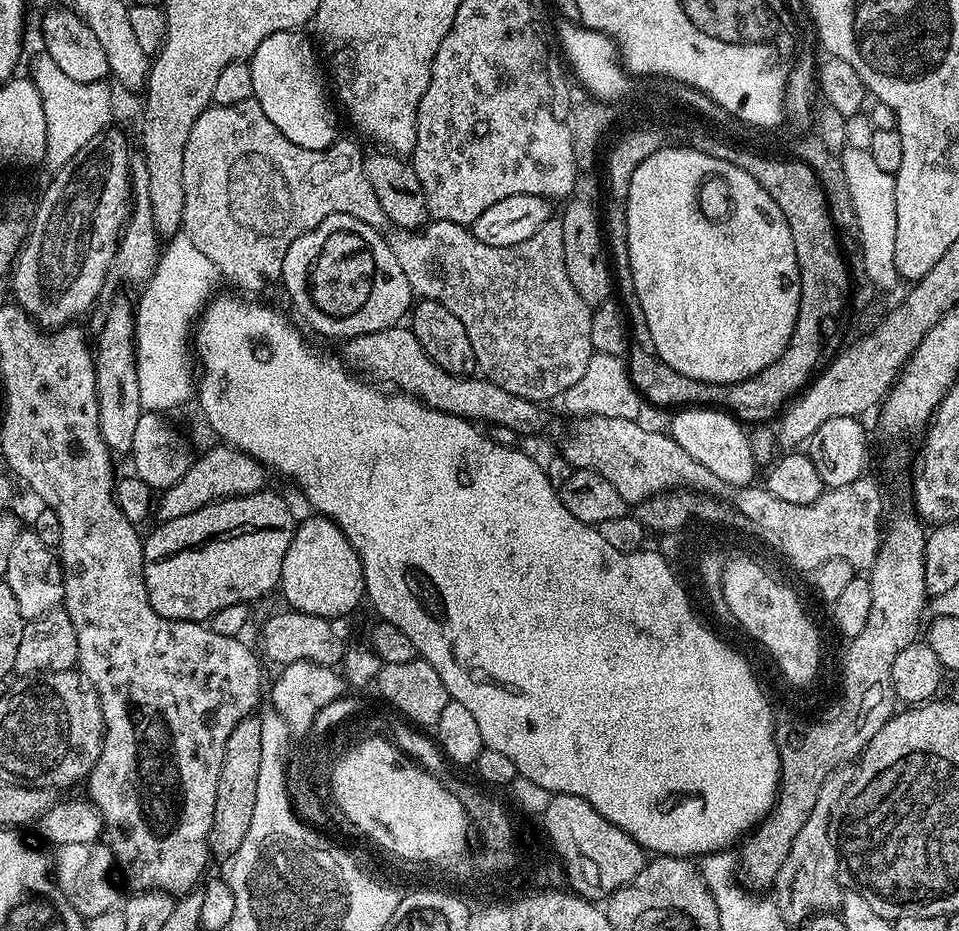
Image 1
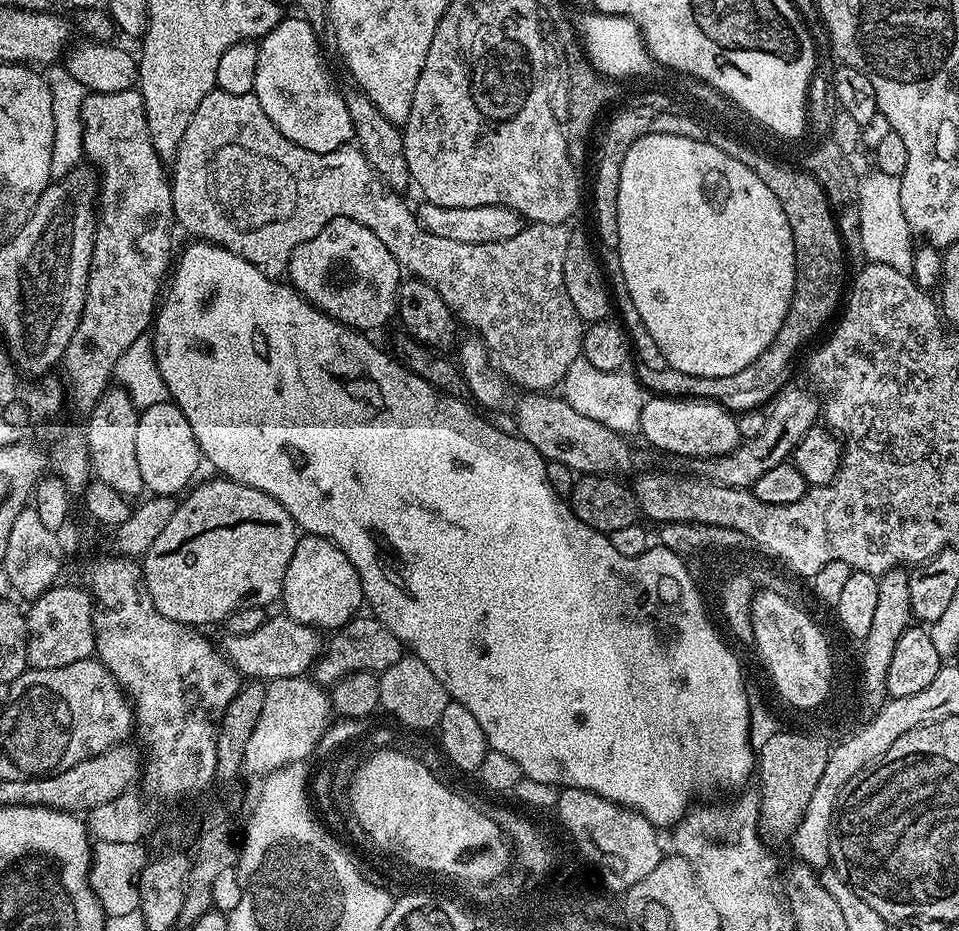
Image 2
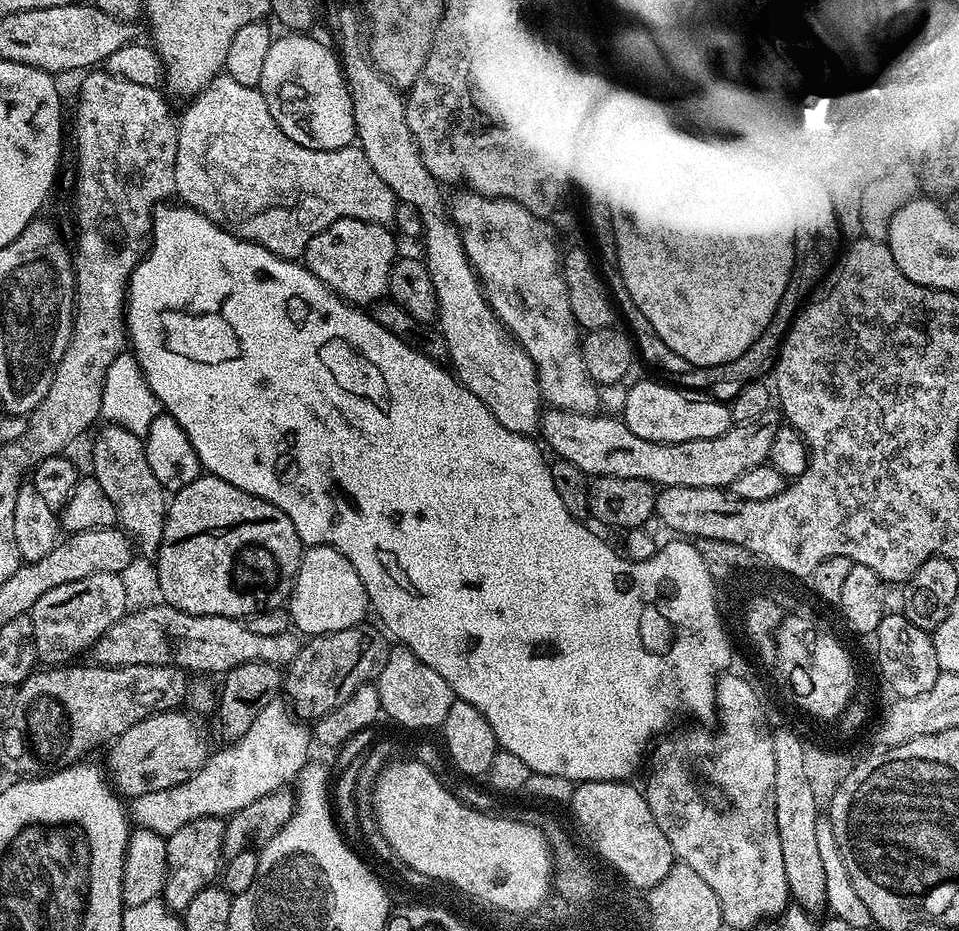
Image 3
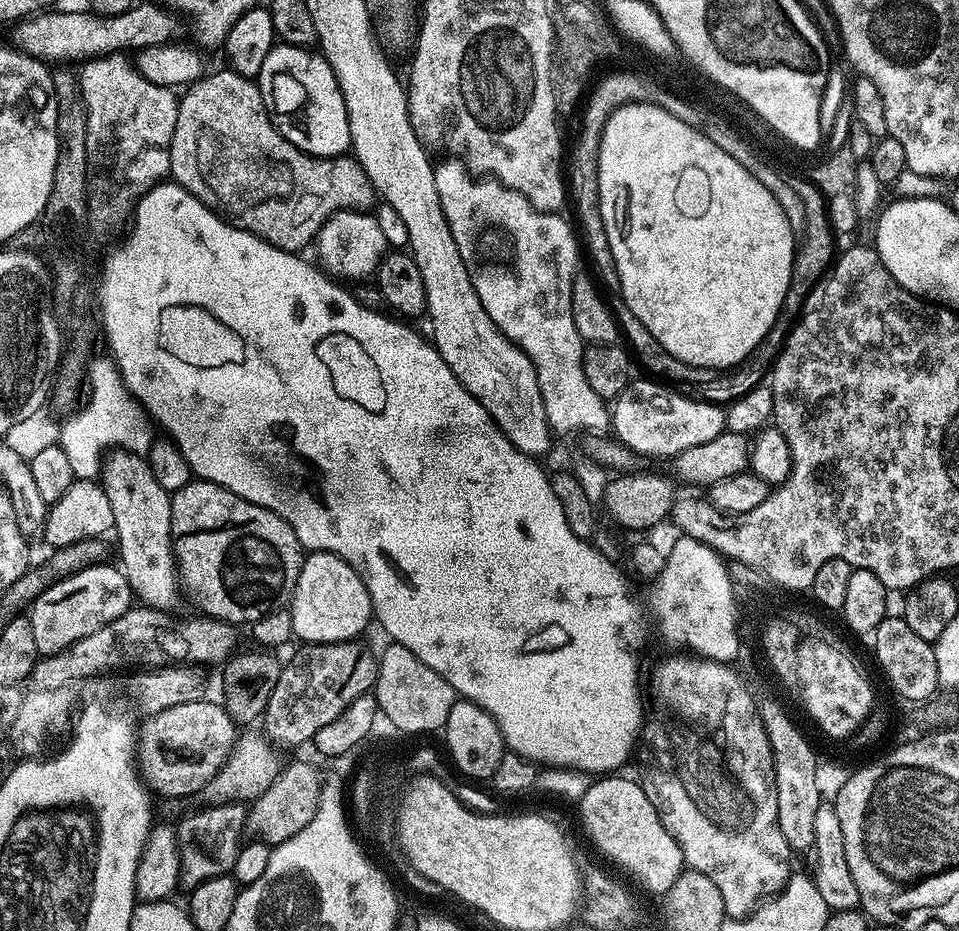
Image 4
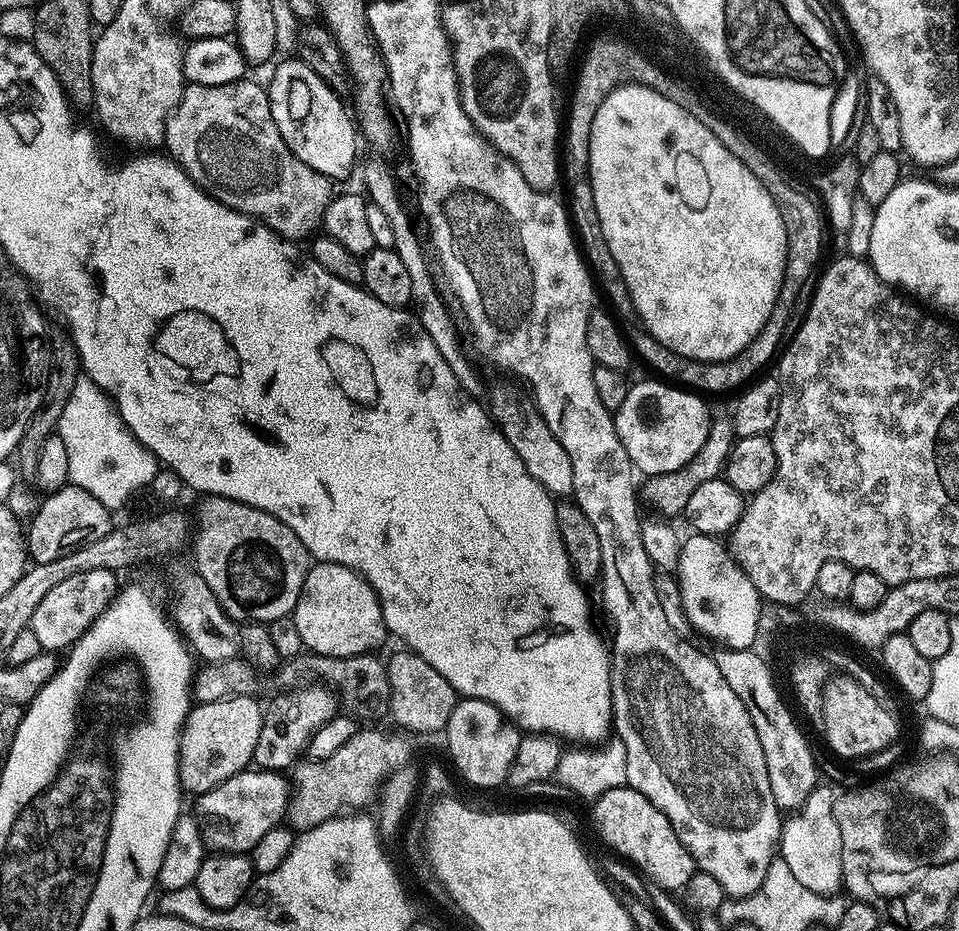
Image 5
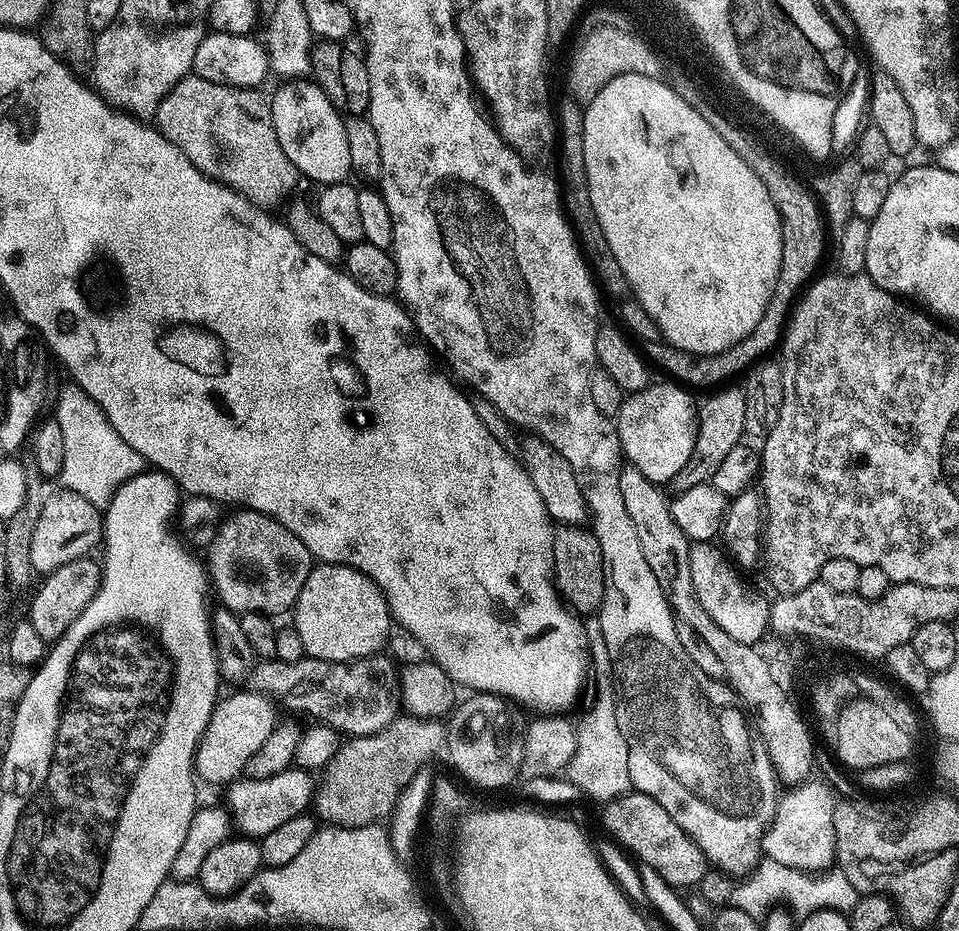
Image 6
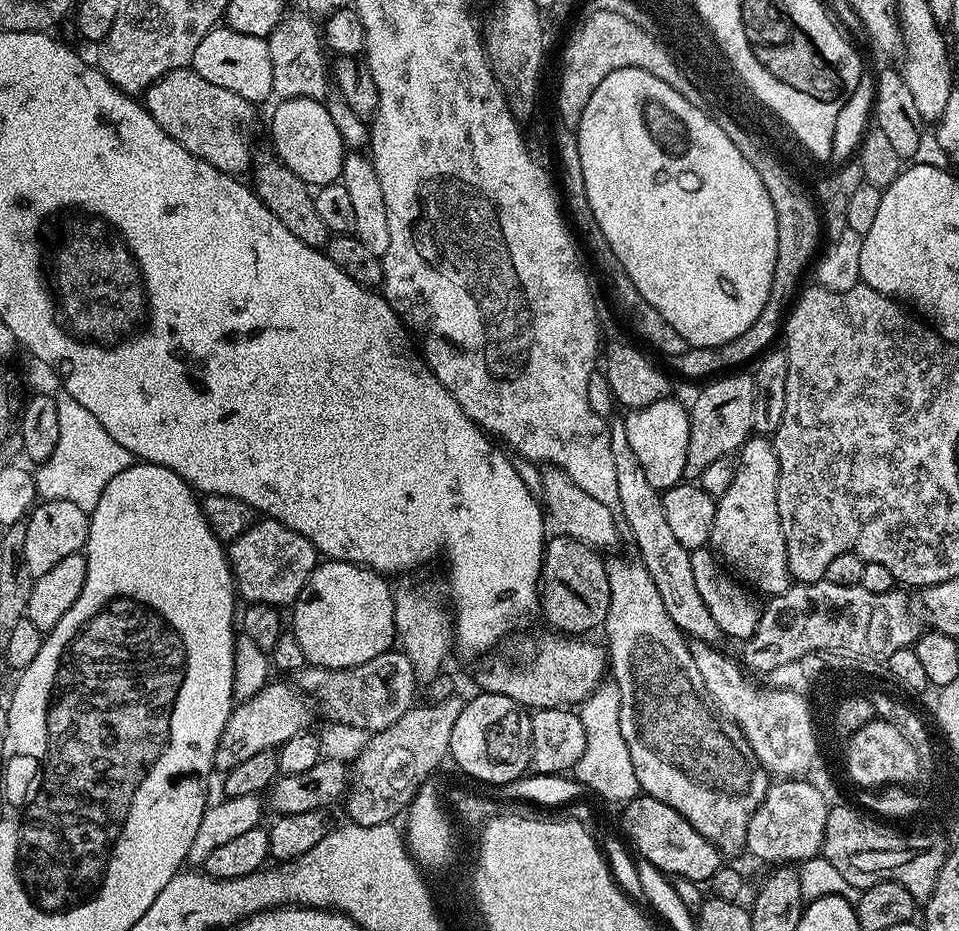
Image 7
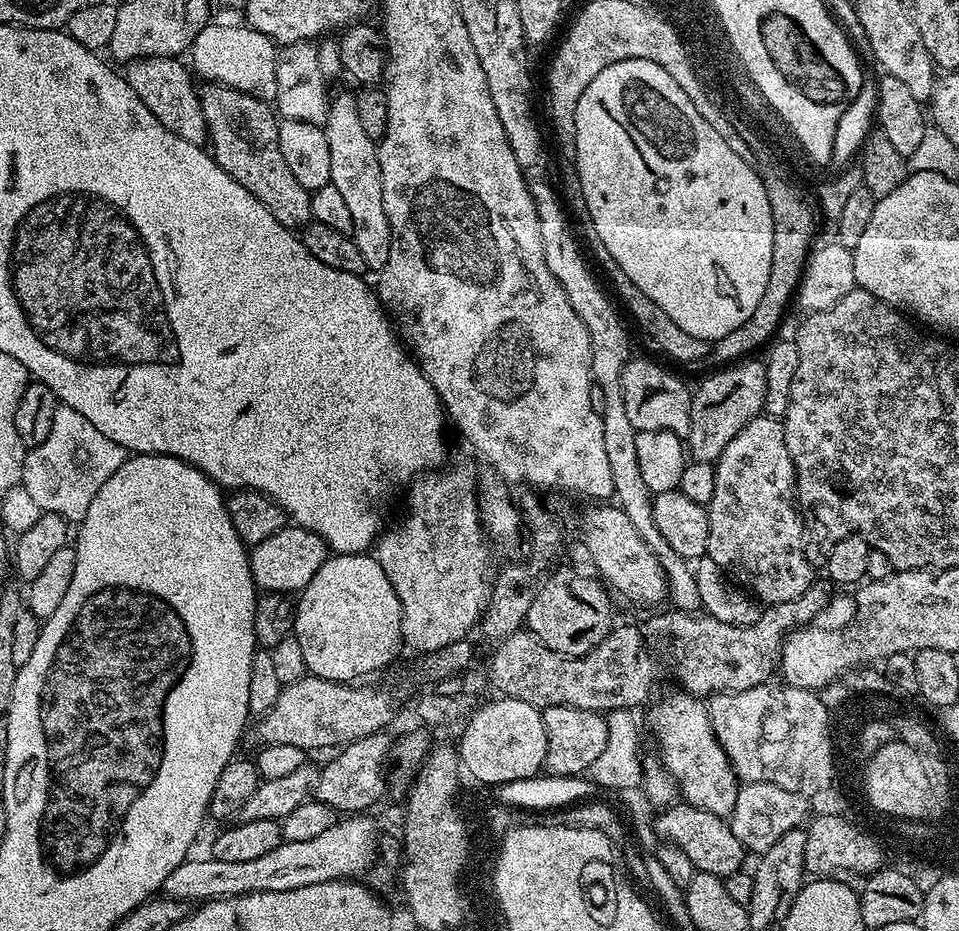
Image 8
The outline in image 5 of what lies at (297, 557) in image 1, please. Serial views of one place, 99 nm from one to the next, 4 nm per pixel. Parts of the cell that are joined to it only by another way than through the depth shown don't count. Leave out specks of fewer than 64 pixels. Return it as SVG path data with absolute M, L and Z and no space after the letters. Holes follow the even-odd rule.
M316 562L302 582L296 610L291 615L309 653L317 656L362 656L375 653L386 637L375 590L359 574L341 564Z

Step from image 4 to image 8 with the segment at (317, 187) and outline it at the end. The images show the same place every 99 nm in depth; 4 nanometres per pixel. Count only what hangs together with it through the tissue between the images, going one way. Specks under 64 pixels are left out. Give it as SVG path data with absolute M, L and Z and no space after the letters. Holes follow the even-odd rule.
M155 56L149 60L133 60L127 65L126 79L134 94L142 98L142 102L178 138L191 144L203 145L208 140L208 123L202 114L200 92L192 85L194 76L187 67L180 65L179 59L171 56Z

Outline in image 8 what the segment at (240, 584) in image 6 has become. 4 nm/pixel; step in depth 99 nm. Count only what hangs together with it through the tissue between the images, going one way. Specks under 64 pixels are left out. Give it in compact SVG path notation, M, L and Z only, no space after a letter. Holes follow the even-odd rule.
M285 526L270 538L255 544L248 558L248 565L252 571L252 582L257 589L296 594L312 581L314 574L318 574L329 555L328 545L318 534L299 526Z

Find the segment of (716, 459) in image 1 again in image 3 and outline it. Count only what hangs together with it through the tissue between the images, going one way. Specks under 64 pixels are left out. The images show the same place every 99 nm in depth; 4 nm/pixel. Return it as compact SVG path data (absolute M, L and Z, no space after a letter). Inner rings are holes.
M640 380L632 389L629 387L625 391L622 419L625 426L638 438L658 444L677 444L718 438L734 427L732 409L727 403L715 398L691 400L690 397L683 396L679 392L681 391L679 387L665 384L655 384L652 380Z

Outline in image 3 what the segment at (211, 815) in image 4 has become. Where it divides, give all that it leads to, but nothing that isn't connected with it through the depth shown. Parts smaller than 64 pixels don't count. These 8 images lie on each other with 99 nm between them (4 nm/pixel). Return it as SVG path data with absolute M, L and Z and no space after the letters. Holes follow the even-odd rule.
M219 816L198 818L194 822L186 822L166 837L166 882L162 899L169 913L183 914L194 899L194 894L217 879L222 868L224 825L225 821Z

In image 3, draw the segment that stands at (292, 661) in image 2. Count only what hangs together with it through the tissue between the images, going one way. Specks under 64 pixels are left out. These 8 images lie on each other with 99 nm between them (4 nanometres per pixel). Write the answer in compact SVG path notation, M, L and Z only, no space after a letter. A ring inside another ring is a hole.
M157 602L153 608L144 608L141 612L129 611L121 620L114 622L114 626L110 626L110 630L106 630L106 634L102 634L102 638L92 645L90 656L101 668L167 664L189 673L223 674L246 662L287 666L298 654L301 645L301 637L292 630L282 634L254 634L240 618L191 616L169 604Z

